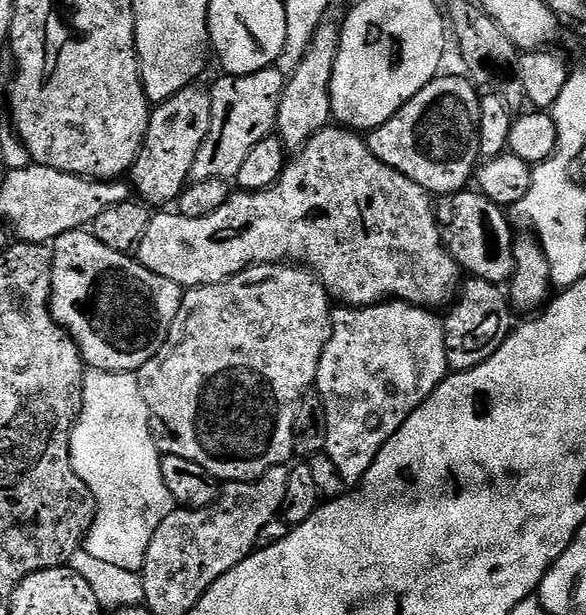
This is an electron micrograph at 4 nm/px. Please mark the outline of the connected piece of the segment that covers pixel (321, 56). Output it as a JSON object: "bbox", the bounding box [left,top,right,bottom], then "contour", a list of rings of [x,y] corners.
{"bbox":[275,18,341,150],"contour":[[[326,18],[319,26],[319,30],[315,30],[315,36],[311,38],[299,66],[286,79],[275,129],[276,135],[281,137],[286,149],[299,150],[315,133],[330,123],[329,87],[340,41],[341,24],[333,21],[333,18]]]}

